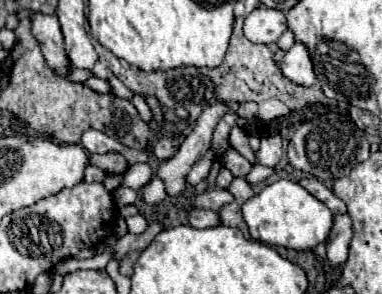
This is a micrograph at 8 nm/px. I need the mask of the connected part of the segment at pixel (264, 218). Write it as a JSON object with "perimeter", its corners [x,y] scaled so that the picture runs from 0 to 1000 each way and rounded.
{"perimeter":[[[725,612],[636,694],[636,741],[662,816],[767,850],[819,850],[861,810],[872,721],[767,612]]]}

